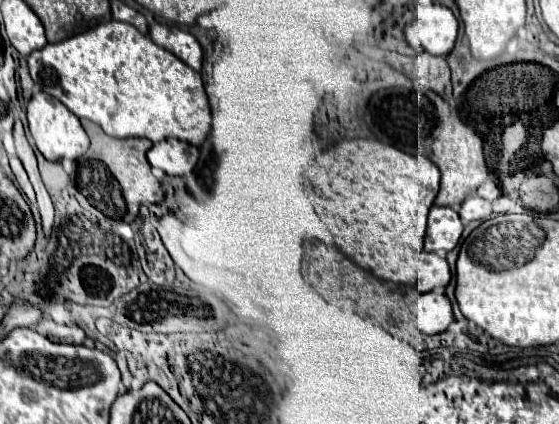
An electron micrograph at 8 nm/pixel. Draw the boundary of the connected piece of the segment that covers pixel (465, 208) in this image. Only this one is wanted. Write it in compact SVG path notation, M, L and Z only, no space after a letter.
M469 196L459 208L459 216L461 216L463 224L467 224L471 220L487 220L487 218L491 218L491 202L487 202L481 196Z

